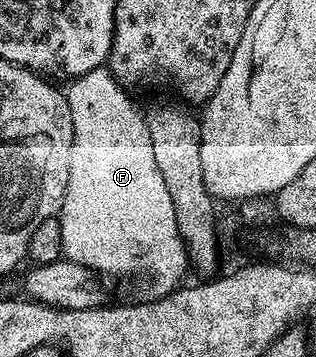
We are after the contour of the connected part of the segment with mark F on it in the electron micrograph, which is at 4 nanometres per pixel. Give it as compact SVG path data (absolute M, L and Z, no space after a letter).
M106 66L75 77L69 84L72 85L66 88L66 95L74 126L74 146L70 158L70 178L58 213L63 255L104 278L145 276L152 283L153 297L175 292L181 287L183 280L180 279L184 271L189 271L190 263L187 246L179 234L170 190L166 190L162 170L158 170L158 162L154 160L147 119L124 93L127 92L125 85L112 77L111 70Z

